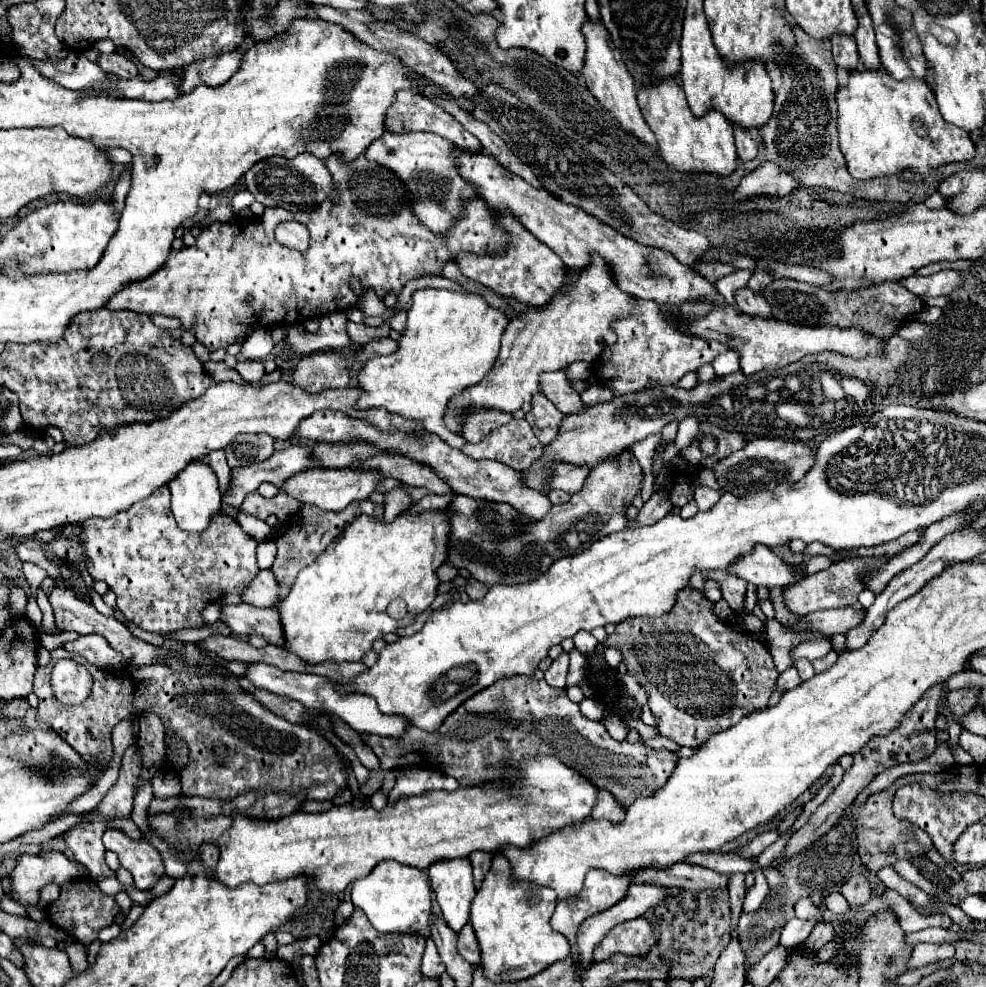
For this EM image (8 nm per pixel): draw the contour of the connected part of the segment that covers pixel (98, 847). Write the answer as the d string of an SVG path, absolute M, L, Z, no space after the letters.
M116 818L116 820L108 820L108 822L84 822L84 824L74 826L74 828L72 828L72 830L68 830L68 832L64 832L64 834L60 834L60 836L52 838L50 848L52 848L52 850L60 850L60 852L72 850L74 858L76 858L80 864L84 864L84 866L88 868L88 872L90 872L90 876L92 876L92 878L102 878L102 886L100 886L100 890L102 890L104 894L116 894L116 892L120 892L120 890L126 890L126 892L128 892L128 896L130 896L134 902L138 902L138 904L148 904L148 902L152 900L148 894L144 894L144 892L142 892L142 890L138 890L136 886L122 886L122 884L116 880L116 874L106 866L106 862L104 862L102 834L104 834L104 830L106 830L108 826L122 828L124 832L128 832L128 834L132 834L132 836L142 836L142 832L138 830L138 826L136 826L132 820L118 820L118 818Z

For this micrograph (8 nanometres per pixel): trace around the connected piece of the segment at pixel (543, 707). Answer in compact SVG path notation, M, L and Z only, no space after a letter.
M506 676L462 702L442 722L438 734L410 726L402 738L364 734L364 742L382 762L382 770L370 772L368 782L360 788L364 796L378 792L384 774L392 768L420 766L442 770L454 776L460 786L478 786L500 776L504 778L508 774L508 762L548 754L586 776L600 790L608 790L626 808L636 798L658 792L678 762L678 754L650 748L640 738L636 742L614 740L604 724L586 718L578 704L568 700L566 690L552 688L544 680L532 680L530 676Z

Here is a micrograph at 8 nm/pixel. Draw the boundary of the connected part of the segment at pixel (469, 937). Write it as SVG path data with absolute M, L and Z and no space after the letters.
M470 926L462 928L460 932L460 938L458 938L458 952L460 956L470 962L470 964L480 964L480 946L478 946L478 940L474 936L474 930L470 930Z

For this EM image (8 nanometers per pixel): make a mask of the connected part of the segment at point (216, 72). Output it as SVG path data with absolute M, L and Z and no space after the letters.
M234 50L234 52L220 54L218 58L192 62L182 70L186 72L186 82L182 82L182 92L190 92L194 90L194 86L200 86L200 84L220 86L234 74L234 70L238 70L240 58L242 58L242 52Z

